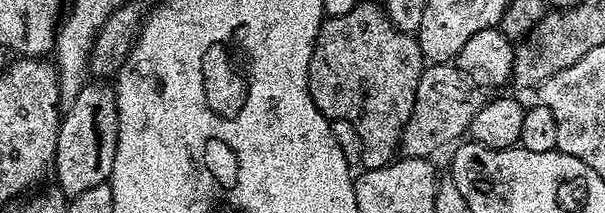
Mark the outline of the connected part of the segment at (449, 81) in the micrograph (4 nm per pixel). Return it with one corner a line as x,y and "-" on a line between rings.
425,65
422,80
418,80
418,92
414,96
414,112
410,112
410,120
406,120
406,128
402,132
399,153
406,158
431,159
435,150
467,135
470,120
478,116
485,101
485,91
475,86
455,65

